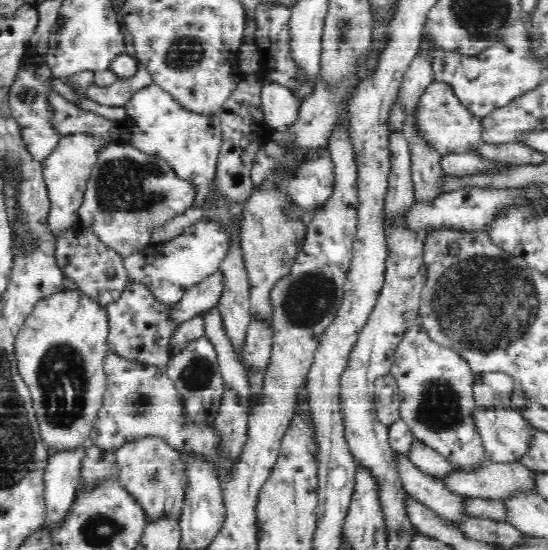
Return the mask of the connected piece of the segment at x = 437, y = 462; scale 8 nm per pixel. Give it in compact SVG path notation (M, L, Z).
M417 439L410 446L408 459L420 472L437 480L448 480L452 474L456 473L476 473L488 464L488 460L484 458L484 462L478 462L476 466L460 465L458 462L450 461L442 453Z

